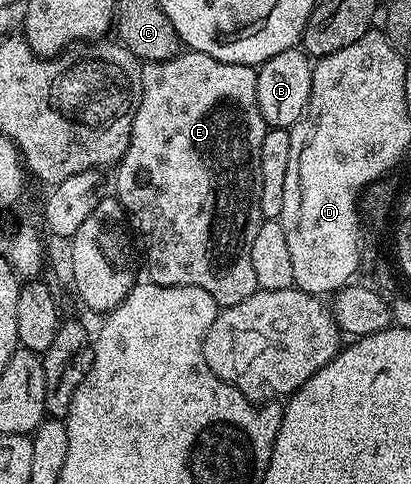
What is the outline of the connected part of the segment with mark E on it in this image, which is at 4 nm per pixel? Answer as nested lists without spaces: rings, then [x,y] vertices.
[[[182,50],[177,55],[163,62],[142,63],[141,66],[141,101],[135,110],[135,122],[131,126],[131,142],[121,155],[116,165],[117,201],[125,207],[125,215],[132,231],[141,235],[145,243],[145,264],[149,267],[148,279],[163,286],[199,286],[199,290],[207,290],[211,298],[221,308],[230,308],[252,292],[258,291],[255,282],[255,270],[251,267],[251,242],[255,242],[255,233],[263,219],[259,210],[259,190],[261,175],[259,174],[259,146],[263,146],[263,138],[267,131],[265,119],[257,105],[255,82],[257,68],[252,64],[232,64],[219,62],[219,58],[211,58],[202,52]]]

